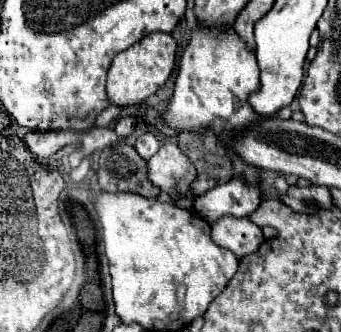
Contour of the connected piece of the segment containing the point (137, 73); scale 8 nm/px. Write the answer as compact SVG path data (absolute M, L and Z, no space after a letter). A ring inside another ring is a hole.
M148 34L144 36L136 46L130 46L128 50L116 54L112 60L112 66L108 70L108 82L106 82L106 94L110 104L128 108L144 102L148 96L158 92L166 80L170 78L174 64L176 64L176 40L172 34Z

